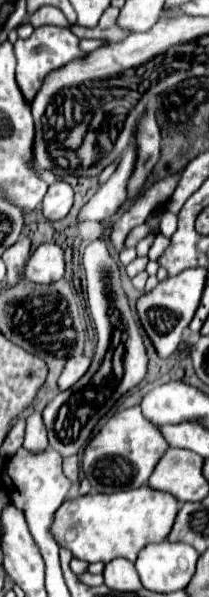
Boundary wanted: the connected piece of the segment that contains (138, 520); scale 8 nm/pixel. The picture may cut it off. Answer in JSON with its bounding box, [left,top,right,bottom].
[52,486,180,564]

